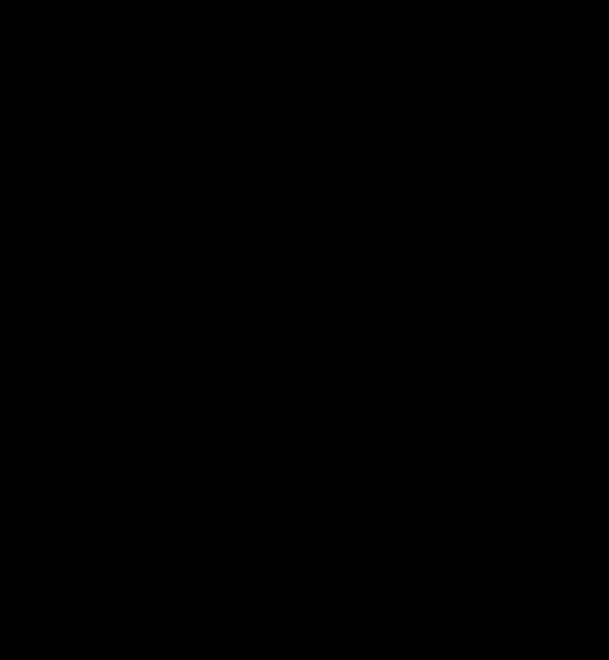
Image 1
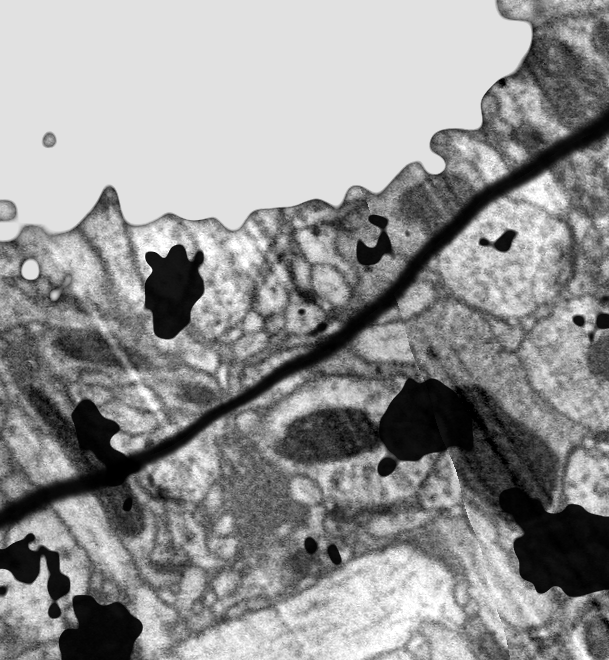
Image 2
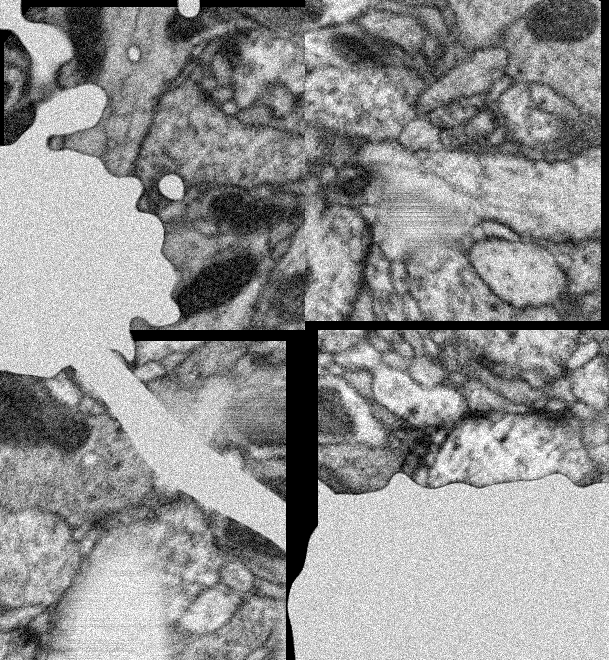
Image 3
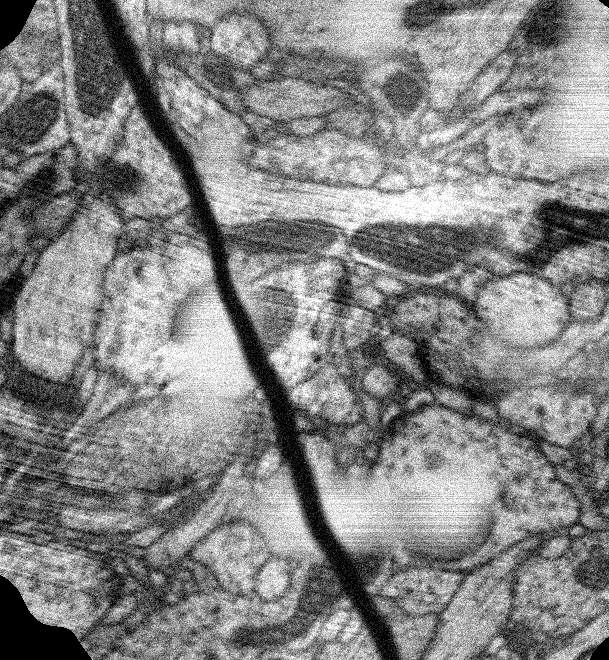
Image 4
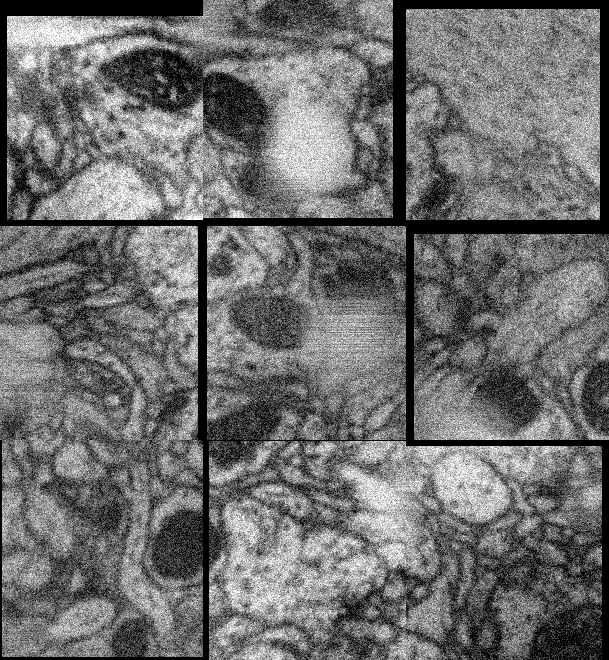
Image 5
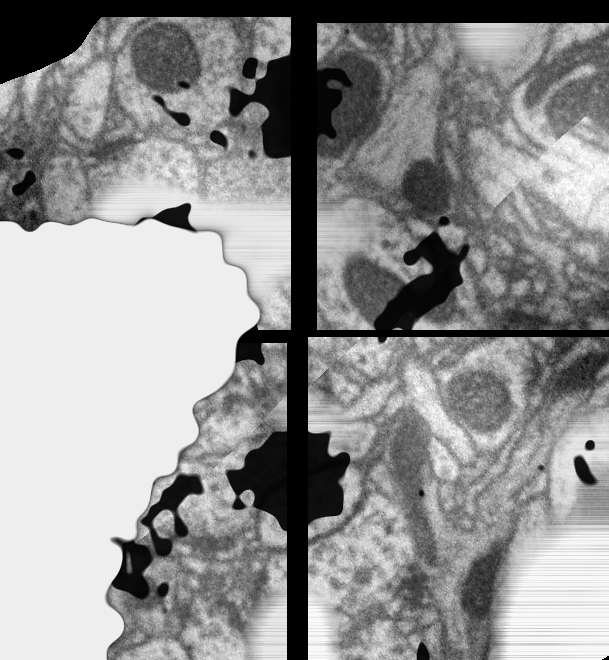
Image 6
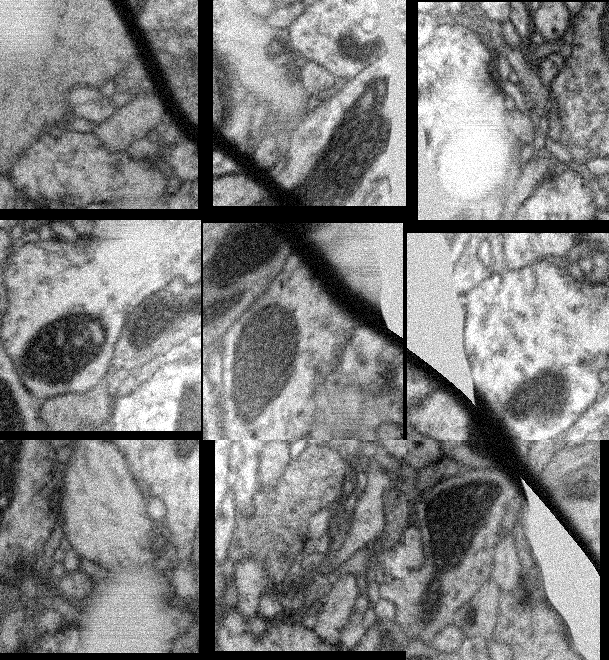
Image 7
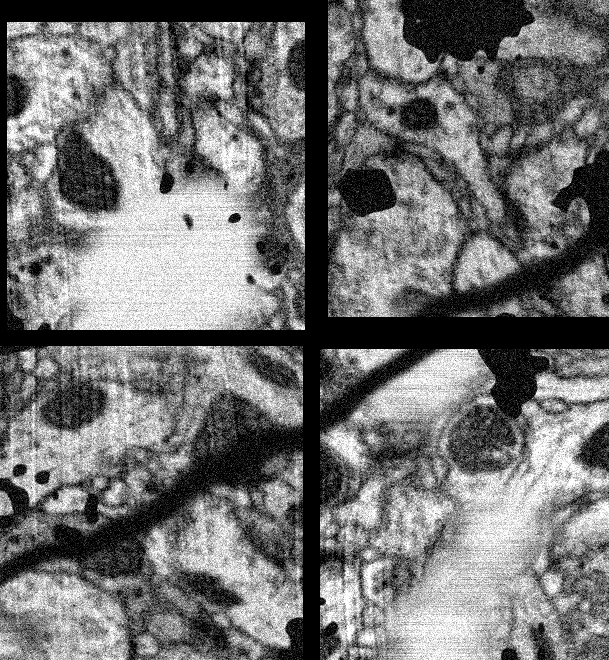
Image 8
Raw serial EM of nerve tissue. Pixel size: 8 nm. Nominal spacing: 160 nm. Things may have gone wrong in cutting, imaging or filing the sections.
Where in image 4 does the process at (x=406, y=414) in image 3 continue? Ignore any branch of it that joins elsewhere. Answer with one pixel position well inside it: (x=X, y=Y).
(x=322, y=392)

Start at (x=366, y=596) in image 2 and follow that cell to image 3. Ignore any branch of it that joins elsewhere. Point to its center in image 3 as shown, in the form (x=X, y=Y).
(x=129, y=31)

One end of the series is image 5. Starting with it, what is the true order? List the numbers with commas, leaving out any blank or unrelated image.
5, 7, 4, 3, 2, 6, 8

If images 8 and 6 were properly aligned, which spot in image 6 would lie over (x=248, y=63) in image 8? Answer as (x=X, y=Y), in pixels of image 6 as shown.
(x=204, y=120)

